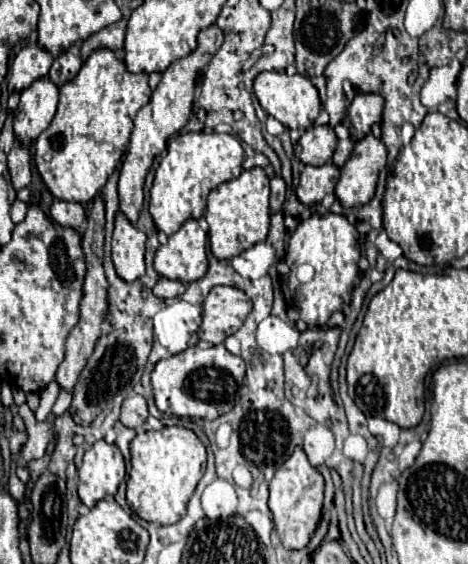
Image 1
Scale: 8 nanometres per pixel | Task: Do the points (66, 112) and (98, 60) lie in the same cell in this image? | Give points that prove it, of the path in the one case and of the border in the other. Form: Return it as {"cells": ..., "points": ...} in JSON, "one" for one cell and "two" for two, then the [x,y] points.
{"cells":"one","points":[[89,87]]}

